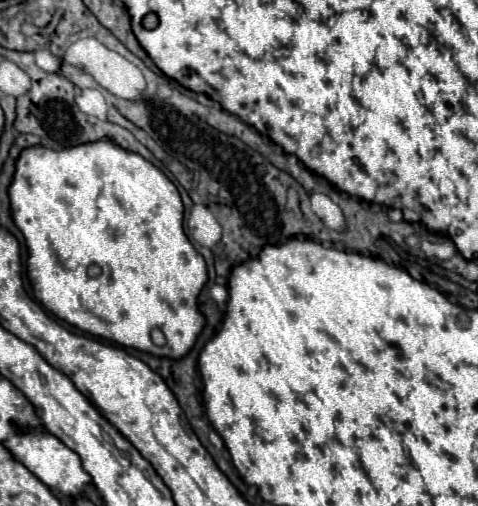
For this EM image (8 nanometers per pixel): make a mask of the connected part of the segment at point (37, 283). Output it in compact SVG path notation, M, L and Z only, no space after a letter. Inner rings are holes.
M102 138L102 142L94 142L94 144L86 144L86 146L72 146L66 150L60 150L60 152L56 152L52 148L44 148L44 146L26 148L20 154L18 164L16 164L14 182L10 186L10 206L12 206L12 218L14 218L16 226L20 228L20 232L24 234L26 246L30 252L28 278L32 282L34 294L54 316L68 322L70 326L76 326L82 332L88 332L92 336L112 340L124 348L136 348L136 350L142 350L142 352L148 352L154 356L178 360L190 352L190 348L194 346L194 342L206 322L200 312L200 306L198 306L198 296L200 296L204 284L208 282L208 272L206 272L204 258L196 252L196 248L184 234L184 206L182 206L180 194L178 194L176 186L154 164L144 160L140 154L134 154L134 152L122 150L120 146L114 146L114 142L110 142L108 138ZM90 264L98 264L102 268L102 274L96 278L90 278L88 276ZM154 328L162 330L162 334L166 336L164 346L154 346L154 342L150 338L150 332Z

